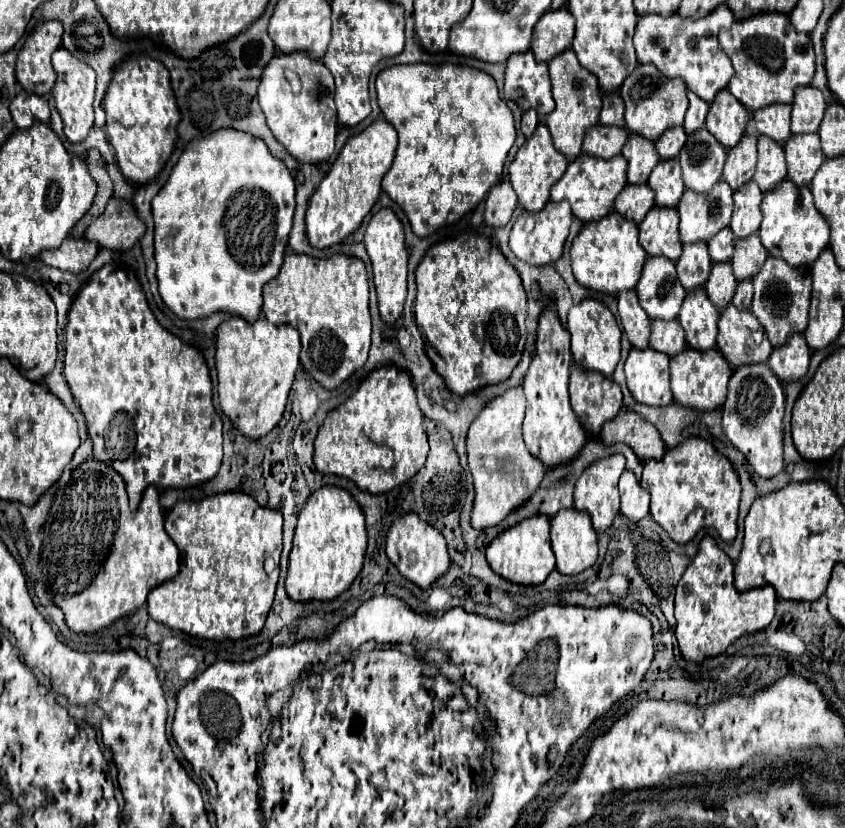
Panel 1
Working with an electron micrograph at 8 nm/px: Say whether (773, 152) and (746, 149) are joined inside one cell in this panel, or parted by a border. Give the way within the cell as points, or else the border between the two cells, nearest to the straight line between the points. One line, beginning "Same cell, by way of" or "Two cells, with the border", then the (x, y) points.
Two cells, with the border (753, 180), (758, 160), (758, 135)

